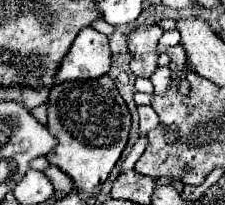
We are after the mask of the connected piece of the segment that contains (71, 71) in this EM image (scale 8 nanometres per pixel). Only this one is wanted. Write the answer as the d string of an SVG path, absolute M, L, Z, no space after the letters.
M91 26L83 28L75 38L71 50L63 58L55 82L99 78L111 68L109 38Z

